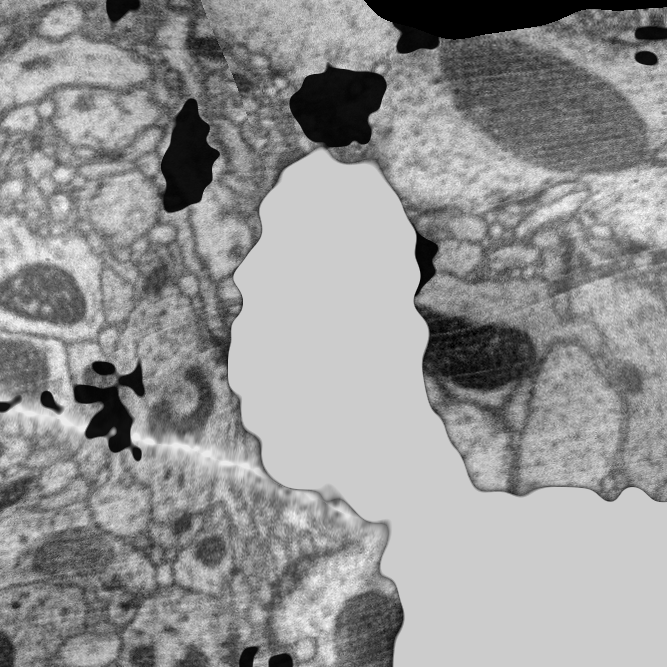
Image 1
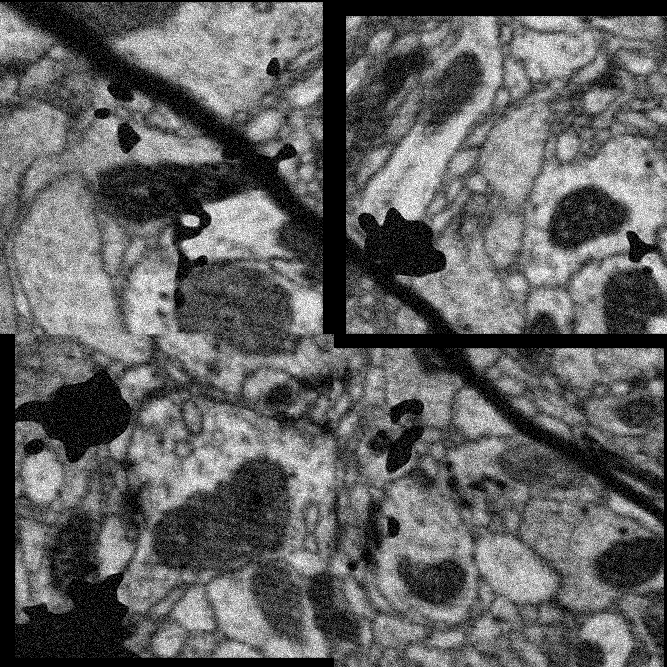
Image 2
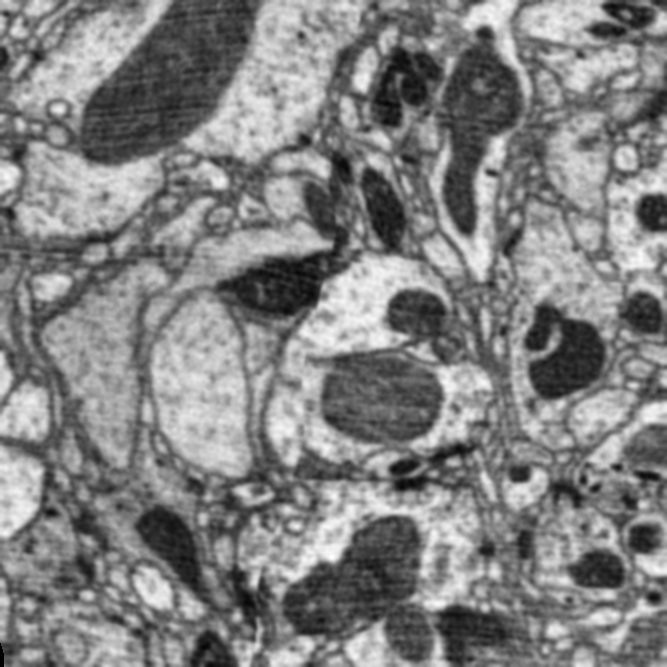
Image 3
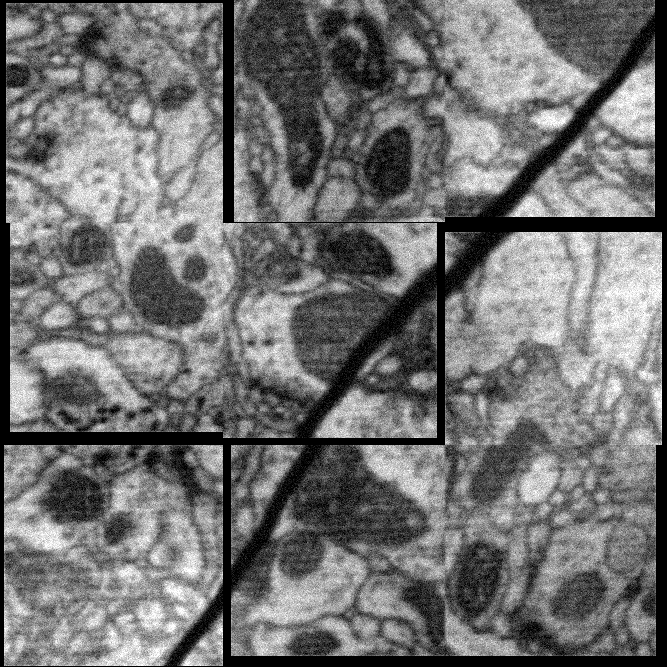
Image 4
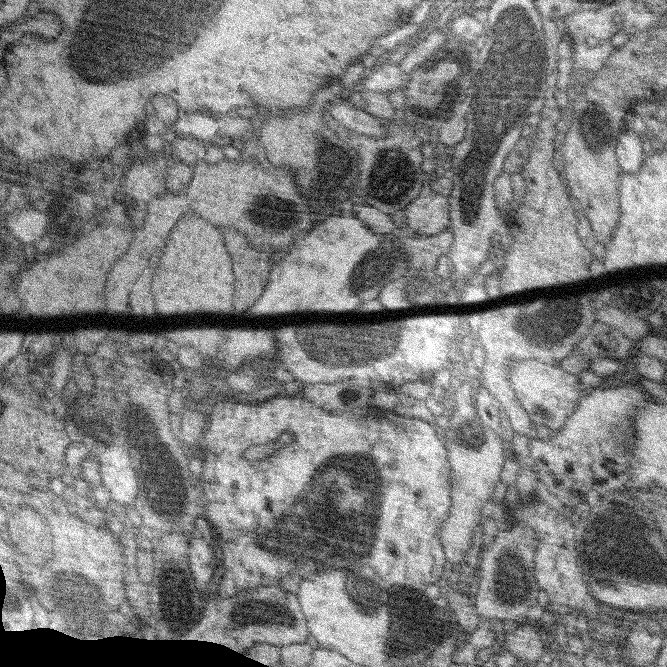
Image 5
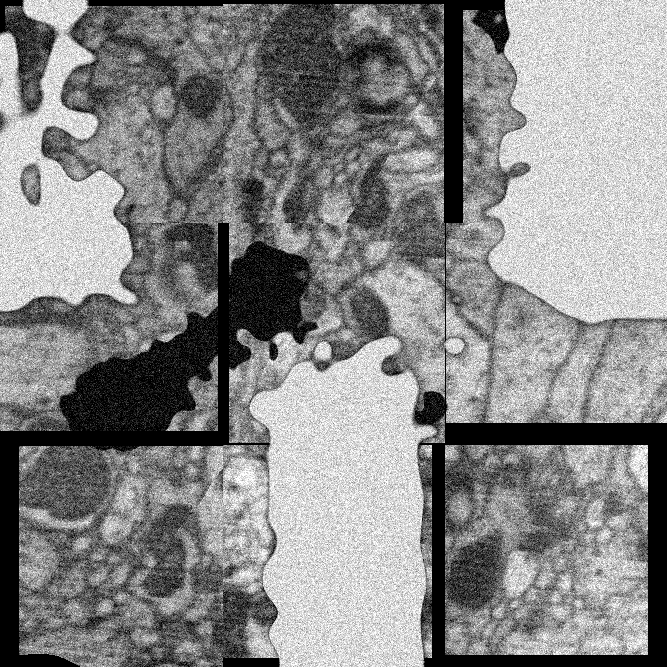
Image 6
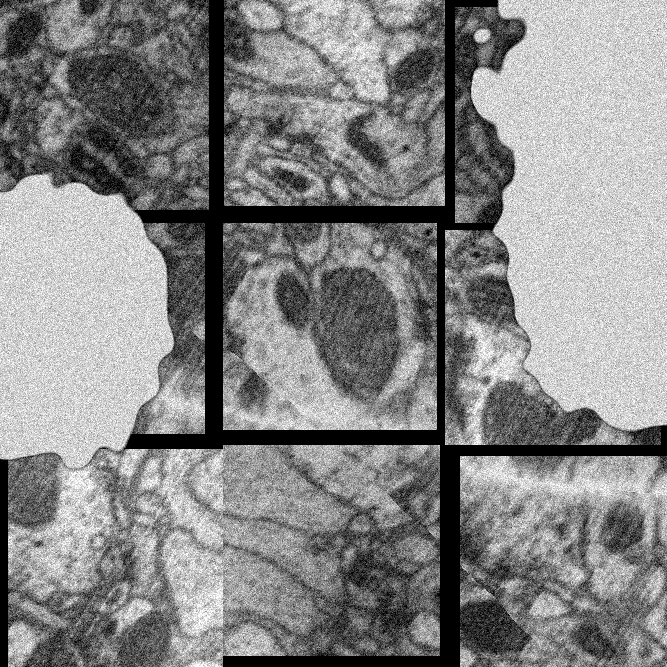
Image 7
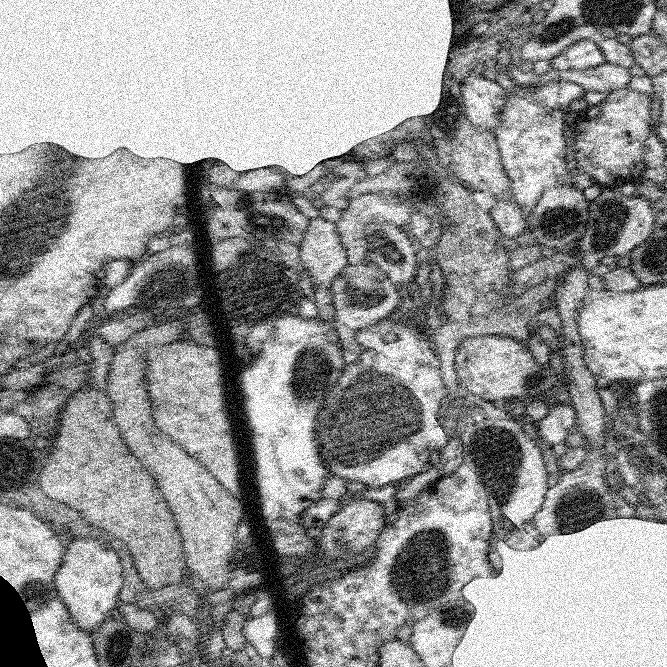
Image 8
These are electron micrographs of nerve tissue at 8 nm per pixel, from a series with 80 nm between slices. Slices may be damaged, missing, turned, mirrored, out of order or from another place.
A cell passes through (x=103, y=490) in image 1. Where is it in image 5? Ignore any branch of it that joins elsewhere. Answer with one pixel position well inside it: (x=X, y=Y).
(x=548, y=394)

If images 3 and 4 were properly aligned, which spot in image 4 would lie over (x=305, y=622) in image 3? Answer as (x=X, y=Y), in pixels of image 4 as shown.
(x=408, y=538)

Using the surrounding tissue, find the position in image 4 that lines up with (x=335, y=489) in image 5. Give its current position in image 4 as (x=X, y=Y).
(x=337, y=465)

